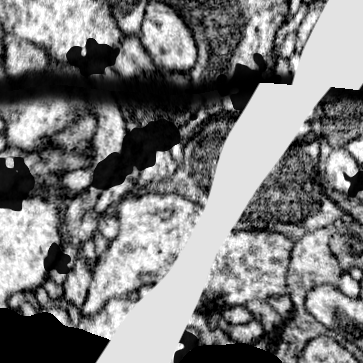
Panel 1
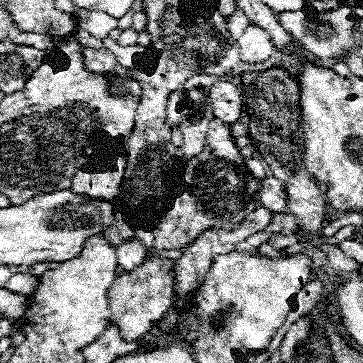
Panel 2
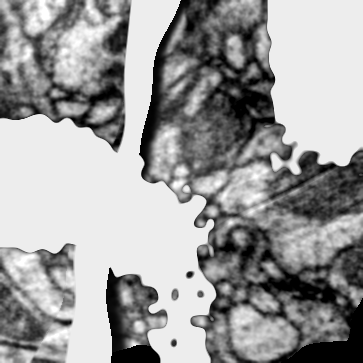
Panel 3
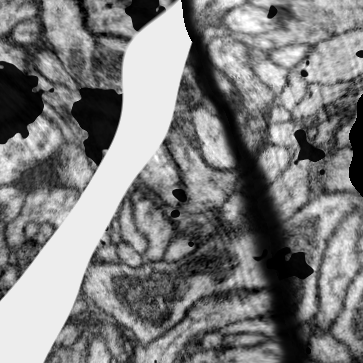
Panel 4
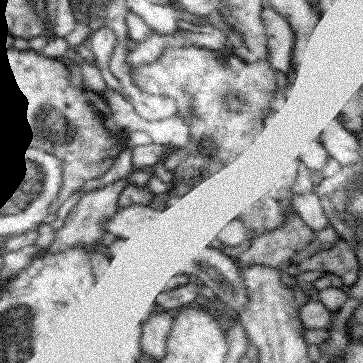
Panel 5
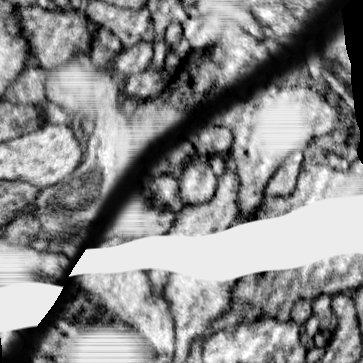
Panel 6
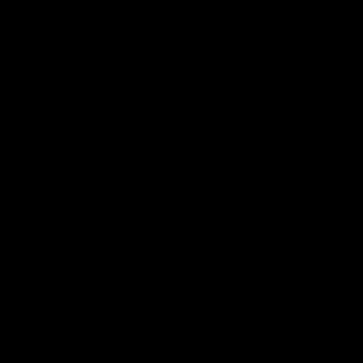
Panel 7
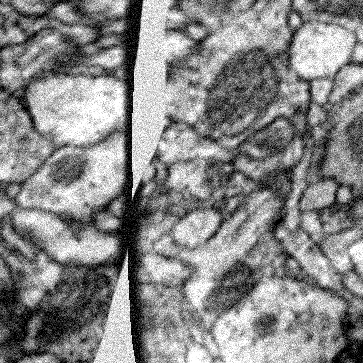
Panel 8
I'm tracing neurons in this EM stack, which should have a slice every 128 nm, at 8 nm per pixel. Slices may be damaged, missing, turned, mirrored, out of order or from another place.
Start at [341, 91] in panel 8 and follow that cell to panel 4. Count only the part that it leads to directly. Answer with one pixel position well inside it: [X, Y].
[286, 195]

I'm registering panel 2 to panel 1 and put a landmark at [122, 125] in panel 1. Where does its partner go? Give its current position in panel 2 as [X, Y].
[257, 229]

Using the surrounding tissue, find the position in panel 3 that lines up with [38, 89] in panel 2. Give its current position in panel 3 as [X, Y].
[326, 239]

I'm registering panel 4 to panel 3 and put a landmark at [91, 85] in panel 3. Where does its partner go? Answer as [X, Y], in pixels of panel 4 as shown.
[71, 193]

